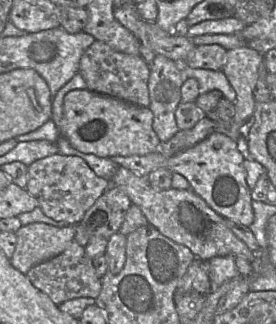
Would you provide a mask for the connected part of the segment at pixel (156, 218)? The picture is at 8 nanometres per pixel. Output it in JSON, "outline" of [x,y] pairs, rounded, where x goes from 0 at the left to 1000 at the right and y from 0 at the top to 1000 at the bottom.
{"outline":[[[435,509],[399,562],[457,596],[475,623],[514,648],[540,691],[630,747],[681,762],[714,796],[757,802],[779,790],[848,787],[888,793],[917,815],[924,778],[822,698],[819,673],[779,654],[696,583],[612,580],[569,590],[533,546]]]}

